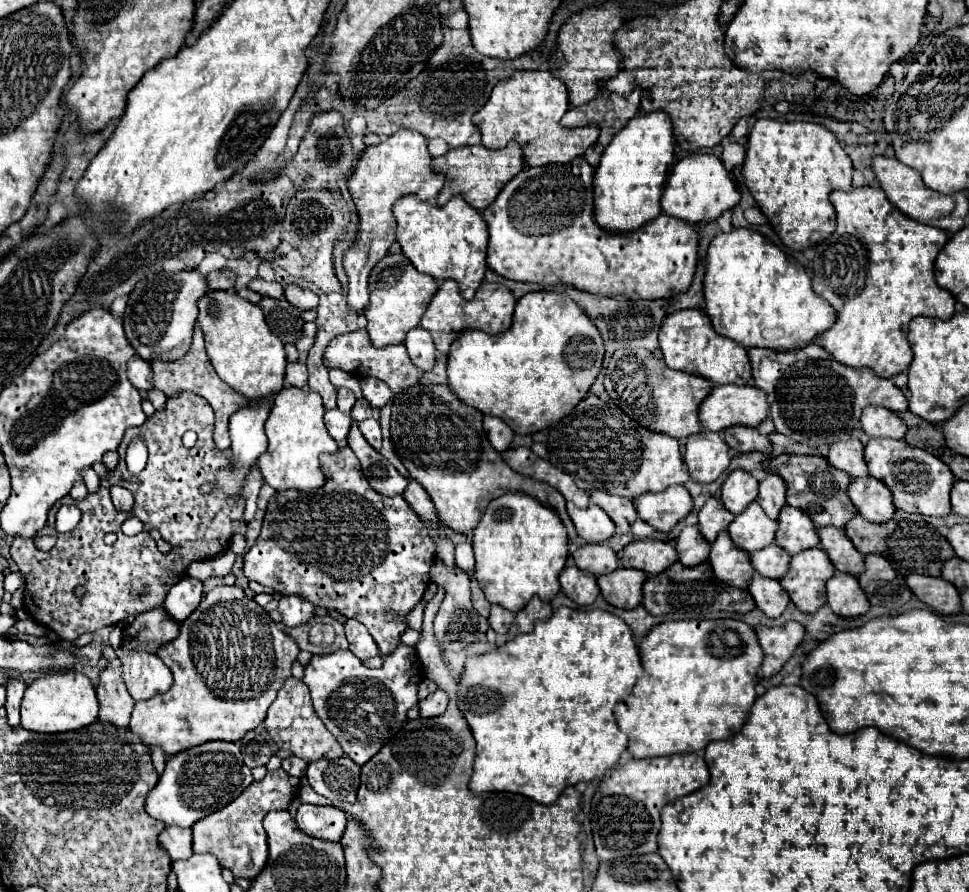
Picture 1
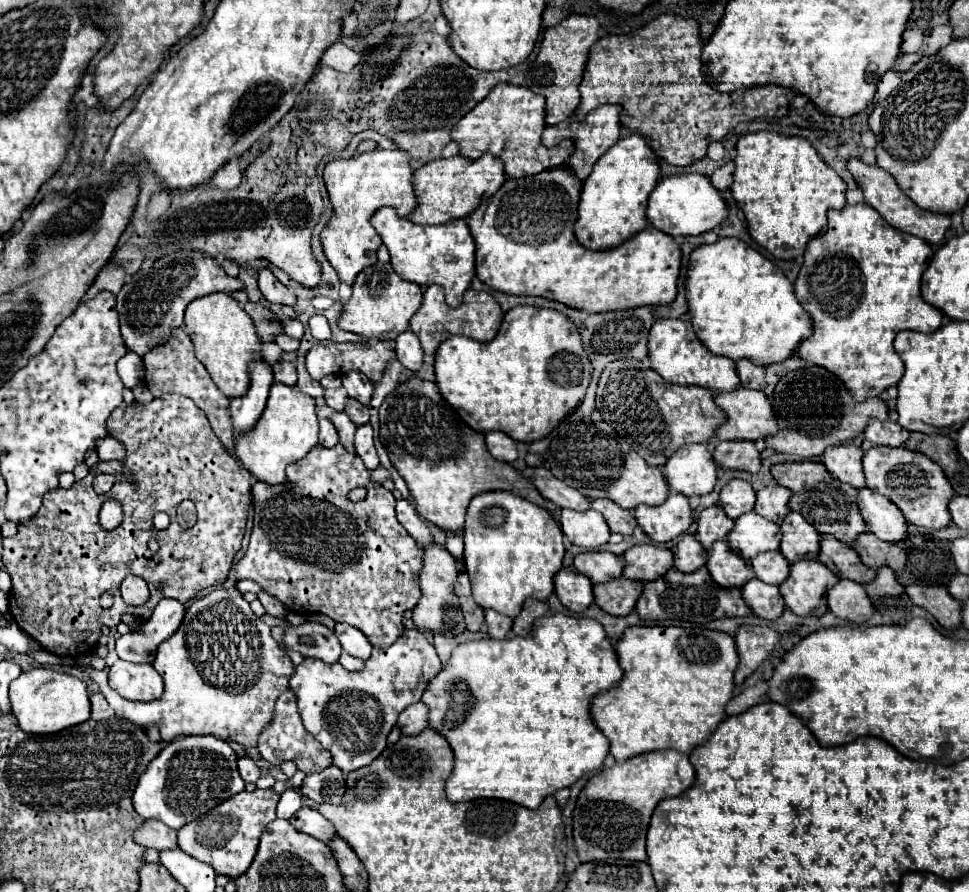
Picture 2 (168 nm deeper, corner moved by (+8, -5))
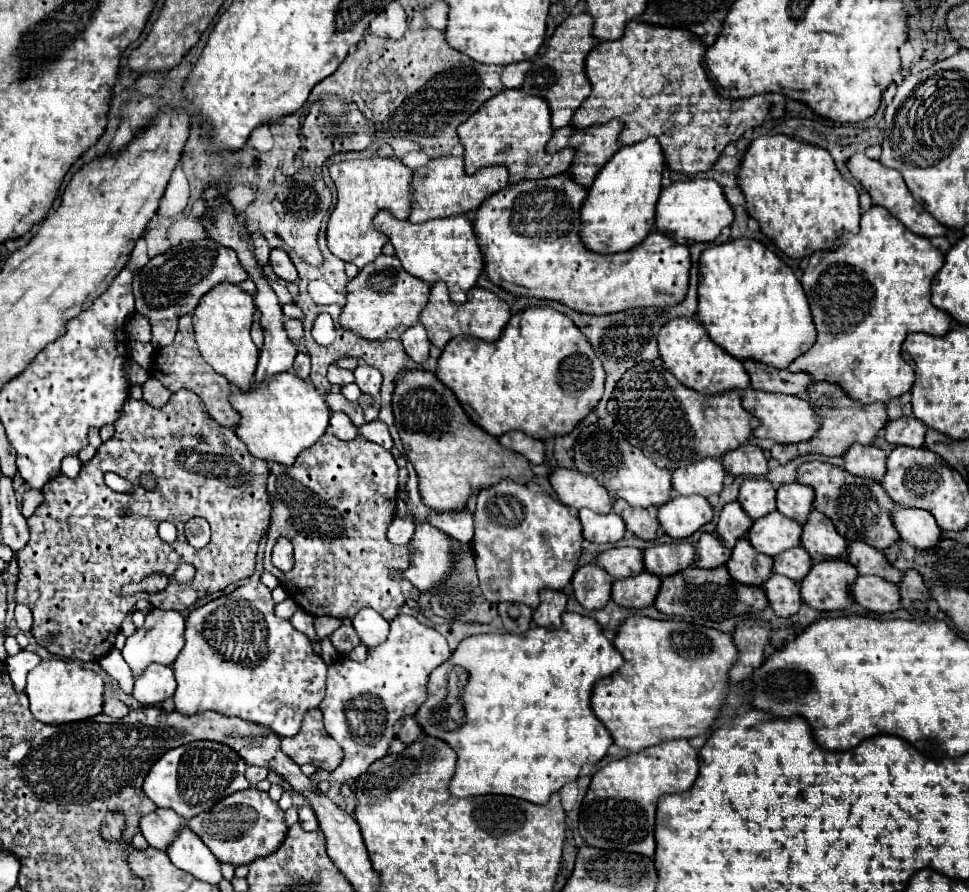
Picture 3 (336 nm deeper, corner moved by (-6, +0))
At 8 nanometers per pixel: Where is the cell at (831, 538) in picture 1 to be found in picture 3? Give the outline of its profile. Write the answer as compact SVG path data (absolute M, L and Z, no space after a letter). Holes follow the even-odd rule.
M852 541L848 545L848 561L860 575L878 575L890 583L898 583L902 579L902 571L894 569L882 551L866 545L864 541Z

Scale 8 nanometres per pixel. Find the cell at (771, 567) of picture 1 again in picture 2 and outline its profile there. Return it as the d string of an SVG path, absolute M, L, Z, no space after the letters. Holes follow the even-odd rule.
M776 550L776 552L764 552L752 558L752 568L756 572L756 578L764 580L766 584L782 584L790 574L790 562Z

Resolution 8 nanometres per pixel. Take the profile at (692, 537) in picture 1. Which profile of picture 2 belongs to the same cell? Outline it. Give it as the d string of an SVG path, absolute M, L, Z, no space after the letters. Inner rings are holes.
M686 534L678 542L678 546L674 550L674 566L676 566L676 570L680 570L680 572L696 572L706 562L708 562L708 552L702 548L702 544L694 536Z

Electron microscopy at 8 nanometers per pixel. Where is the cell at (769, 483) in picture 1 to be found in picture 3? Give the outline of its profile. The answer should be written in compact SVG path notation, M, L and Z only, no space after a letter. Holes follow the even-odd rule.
M788 483L788 485L780 485L776 493L778 493L778 511L794 519L796 523L804 525L808 513L812 511L814 491L802 483Z

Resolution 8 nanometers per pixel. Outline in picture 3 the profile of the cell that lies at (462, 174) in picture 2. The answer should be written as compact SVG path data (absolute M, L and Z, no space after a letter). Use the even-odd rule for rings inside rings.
M442 157L442 159L430 159L428 165L418 167L414 171L414 203L410 221L412 223L424 223L438 217L452 217L468 211L476 211L490 195L498 193L508 185L508 169L504 165L492 165L478 169L474 175L468 175L464 169L462 157Z

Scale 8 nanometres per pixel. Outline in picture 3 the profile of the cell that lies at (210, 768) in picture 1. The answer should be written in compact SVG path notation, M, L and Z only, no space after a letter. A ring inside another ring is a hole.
M194 741L162 755L144 781L144 793L156 803L156 807L174 809L186 821L212 809L220 799L252 787L244 775L244 759L224 743Z

